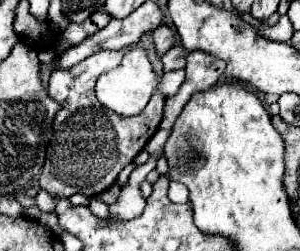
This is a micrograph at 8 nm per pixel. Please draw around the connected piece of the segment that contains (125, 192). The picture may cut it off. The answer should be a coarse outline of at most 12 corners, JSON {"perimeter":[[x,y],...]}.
{"perimeter":[[155,155],[135,167],[109,207],[115,219],[133,219],[143,211],[139,185],[157,165]]}

